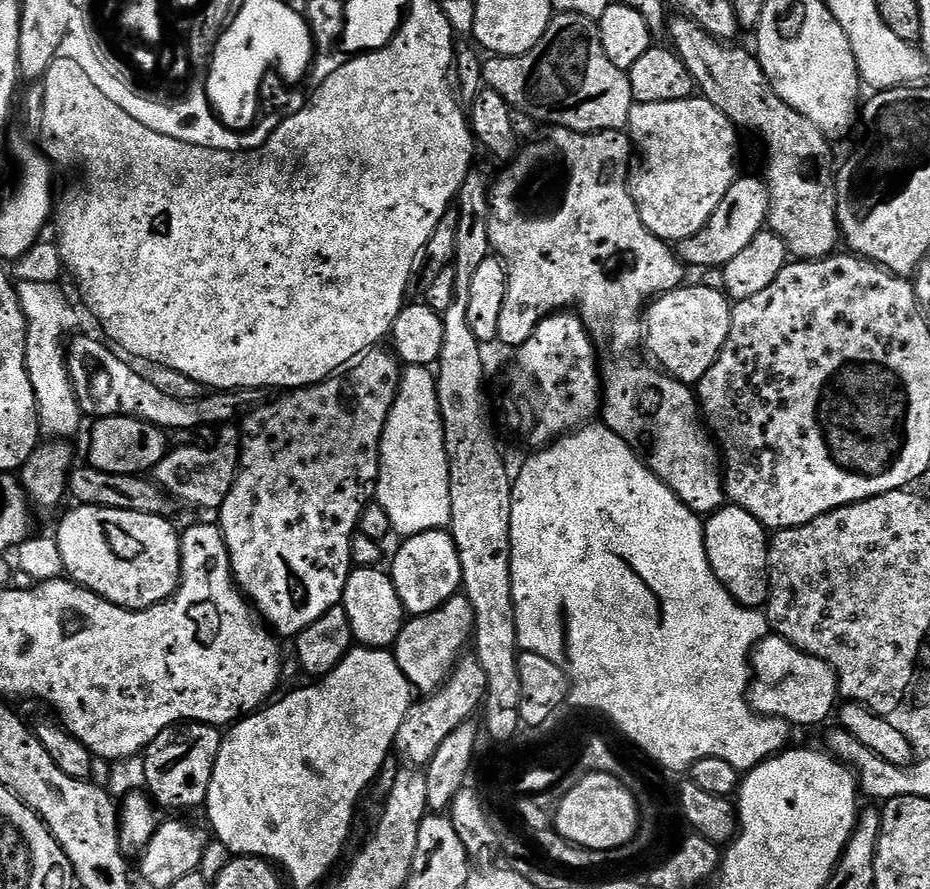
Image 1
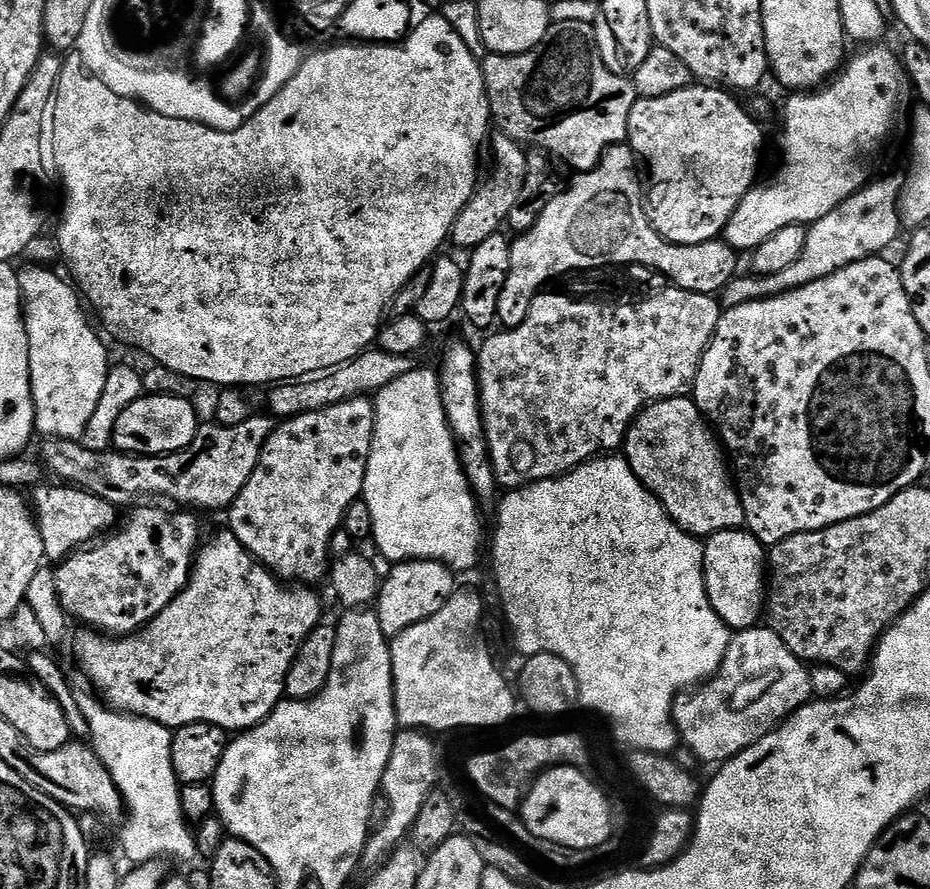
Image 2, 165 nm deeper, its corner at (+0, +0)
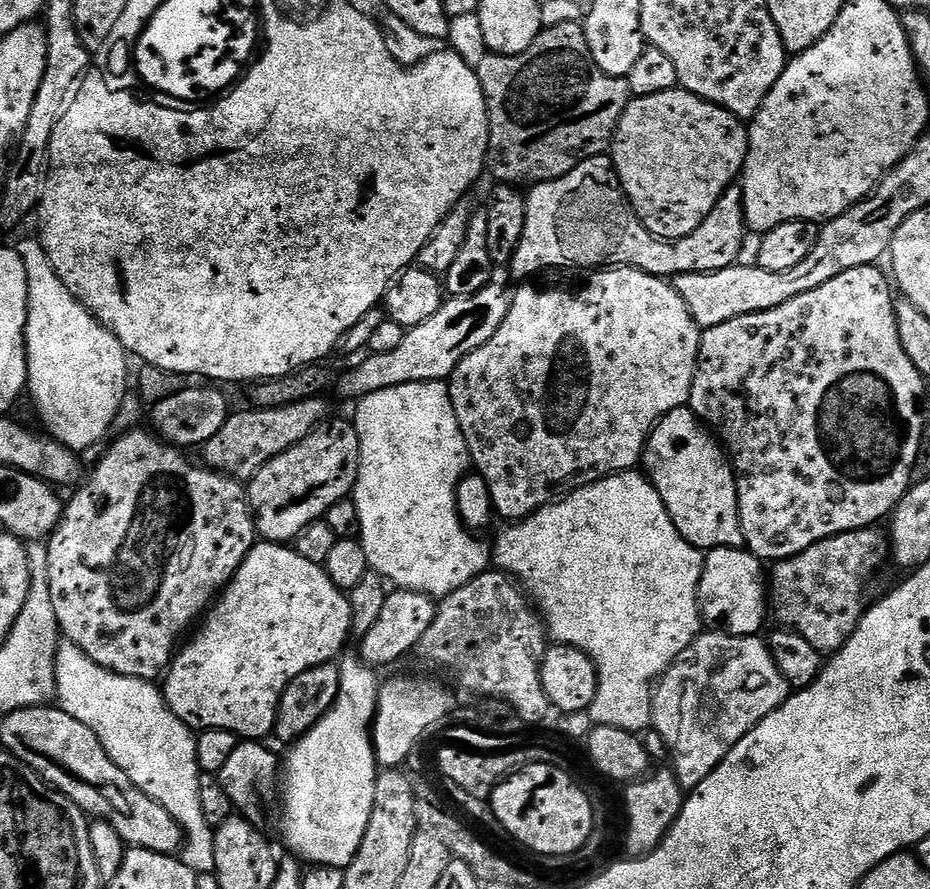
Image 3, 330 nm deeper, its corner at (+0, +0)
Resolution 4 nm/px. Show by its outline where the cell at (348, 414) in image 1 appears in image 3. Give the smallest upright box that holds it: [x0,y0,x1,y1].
[247,419,360,545]

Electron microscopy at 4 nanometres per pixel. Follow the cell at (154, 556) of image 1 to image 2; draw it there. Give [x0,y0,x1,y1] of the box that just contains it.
[30,486,117,562]

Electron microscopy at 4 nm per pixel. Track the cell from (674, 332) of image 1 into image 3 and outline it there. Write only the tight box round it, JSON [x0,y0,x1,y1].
[447,266,702,522]

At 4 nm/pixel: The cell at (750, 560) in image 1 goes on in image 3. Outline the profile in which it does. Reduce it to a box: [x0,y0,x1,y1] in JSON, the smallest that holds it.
[700,547,766,636]

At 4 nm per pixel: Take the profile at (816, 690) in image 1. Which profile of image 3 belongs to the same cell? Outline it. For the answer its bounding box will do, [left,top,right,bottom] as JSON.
[652,631,790,790]

